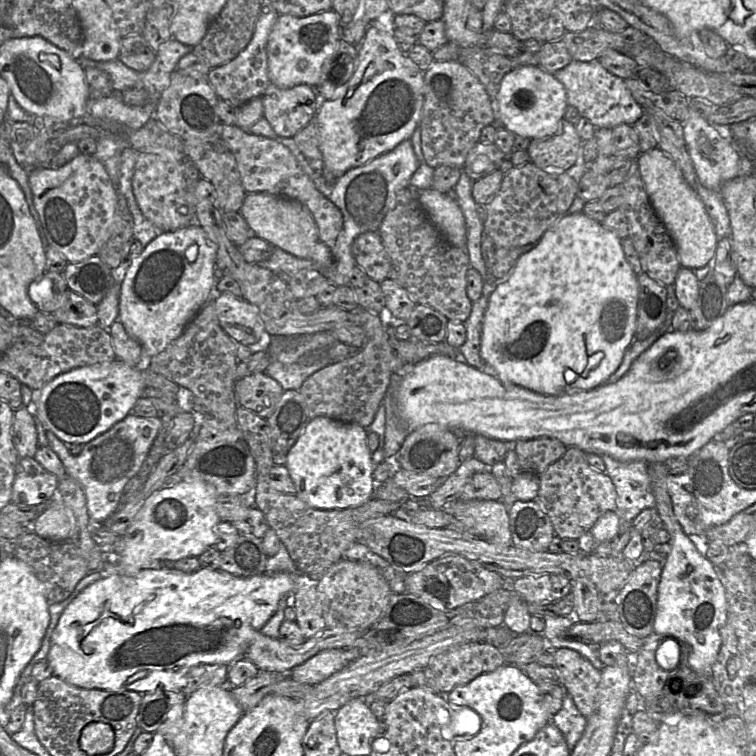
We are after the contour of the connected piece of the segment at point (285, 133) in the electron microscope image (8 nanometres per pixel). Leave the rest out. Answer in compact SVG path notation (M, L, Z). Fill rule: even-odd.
M270 83L261 95L263 117L279 137L294 138L312 119L320 97L315 87L305 84L281 89Z

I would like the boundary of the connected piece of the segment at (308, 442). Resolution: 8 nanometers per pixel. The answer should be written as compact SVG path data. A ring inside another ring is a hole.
M325 416L310 420L287 454L286 468L296 488L296 497L322 510L359 507L374 497L375 464L367 446L367 429L356 423Z

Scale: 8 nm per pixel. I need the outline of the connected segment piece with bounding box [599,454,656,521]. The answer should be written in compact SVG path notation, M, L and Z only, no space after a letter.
M599 454L605 464L605 473L611 478L616 492L617 514L632 521L642 510L655 508L655 497L650 486L647 463L622 462L608 454Z

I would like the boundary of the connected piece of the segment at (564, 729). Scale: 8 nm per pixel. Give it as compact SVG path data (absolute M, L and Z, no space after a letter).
M565 693L562 707L553 715L552 722L562 733L571 751L582 737L587 719L577 709L572 698Z

